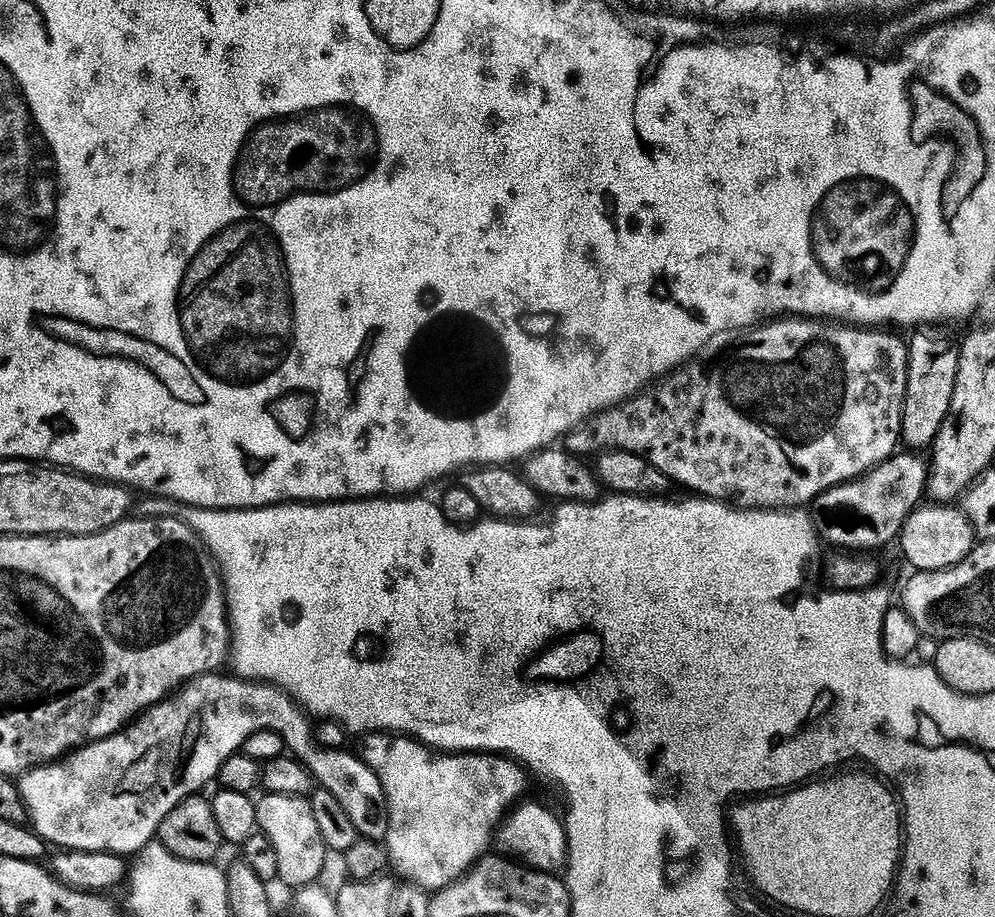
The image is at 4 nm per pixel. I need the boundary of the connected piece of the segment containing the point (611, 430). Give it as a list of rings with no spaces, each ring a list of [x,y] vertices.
[[[793,316],[791,318],[777,318],[771,322],[765,322],[751,329],[751,331],[747,333],[747,336],[748,341],[746,341],[745,344],[738,345],[721,364],[716,364],[713,368],[703,368],[700,362],[689,363],[687,366],[677,368],[675,372],[670,372],[667,376],[655,381],[651,386],[645,388],[643,392],[633,396],[630,400],[624,401],[623,404],[615,408],[609,408],[607,412],[600,412],[598,415],[593,416],[591,420],[581,424],[579,428],[575,428],[574,431],[563,437],[563,447],[571,452],[573,456],[579,456],[581,458],[588,458],[588,455],[591,457],[593,454],[599,453],[602,446],[608,450],[619,450],[621,452],[629,452],[630,454],[638,454],[642,458],[646,458],[646,462],[650,462],[650,466],[654,466],[659,472],[670,477],[673,485],[680,487],[681,484],[682,487],[689,488],[689,490],[692,491],[689,493],[695,494],[697,497],[727,502],[741,508],[766,508],[769,510],[798,510],[803,506],[808,506],[804,504],[810,503],[811,505],[813,502],[816,502],[824,492],[828,492],[841,484],[846,484],[848,481],[854,481],[859,477],[867,476],[872,469],[878,468],[880,464],[885,463],[888,459],[897,454],[902,444],[900,427],[902,426],[903,406],[904,399],[906,398],[909,351],[909,345],[906,343],[905,337],[900,337],[903,335],[897,334],[892,330],[869,330],[867,327],[853,326],[847,322],[837,322],[823,318],[809,318],[807,316]]]

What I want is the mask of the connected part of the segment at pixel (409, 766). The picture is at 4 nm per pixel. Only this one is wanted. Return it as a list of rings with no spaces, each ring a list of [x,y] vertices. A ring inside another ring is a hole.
[[[369,732],[363,737],[364,752],[362,758],[378,774],[378,782],[382,782],[382,790],[388,796],[388,830],[384,833],[382,840],[386,845],[387,863],[391,871],[394,870],[401,877],[401,881],[415,884],[417,888],[424,889],[429,894],[435,894],[441,888],[448,888],[455,880],[460,879],[465,872],[468,872],[474,864],[479,864],[482,857],[493,847],[494,837],[509,810],[521,799],[520,796],[527,786],[530,776],[521,765],[515,760],[499,754],[441,754],[433,750],[427,744],[420,743],[415,738],[409,738],[403,734],[389,734],[386,732]]]

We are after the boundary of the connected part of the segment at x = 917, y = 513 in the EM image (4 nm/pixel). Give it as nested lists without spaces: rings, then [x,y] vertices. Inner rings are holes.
[[[928,502],[916,508],[906,518],[898,537],[899,544],[912,570],[941,572],[967,560],[969,554],[977,547],[978,541],[974,526],[970,518],[966,518],[963,507],[953,506],[948,502]]]

